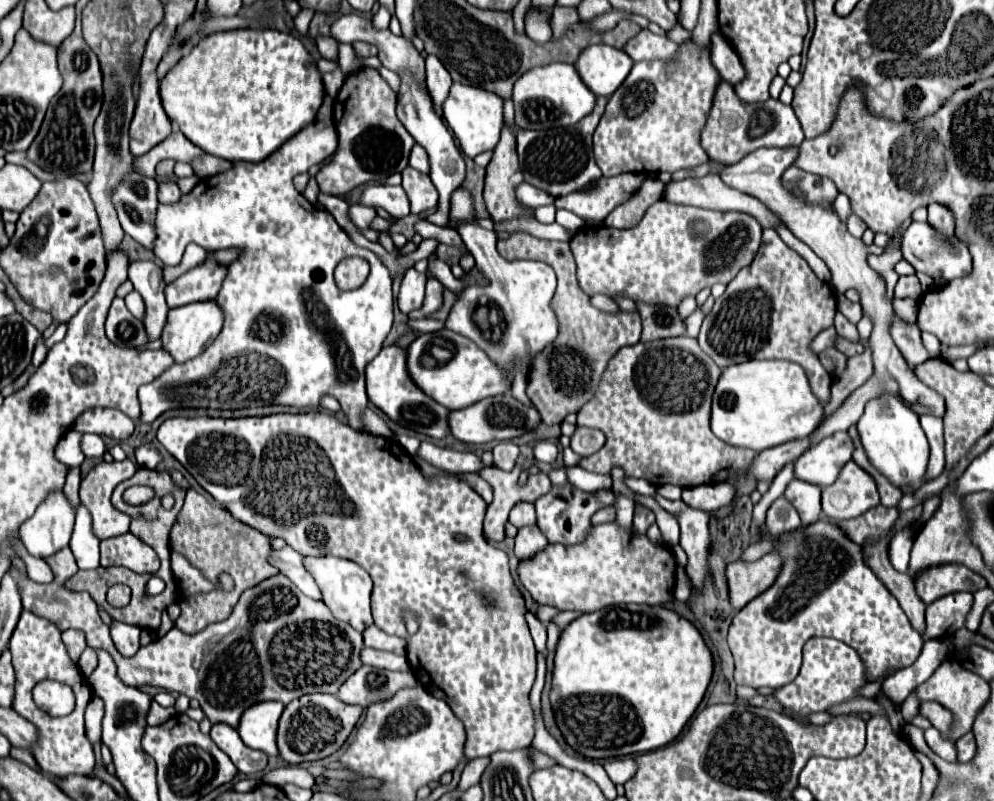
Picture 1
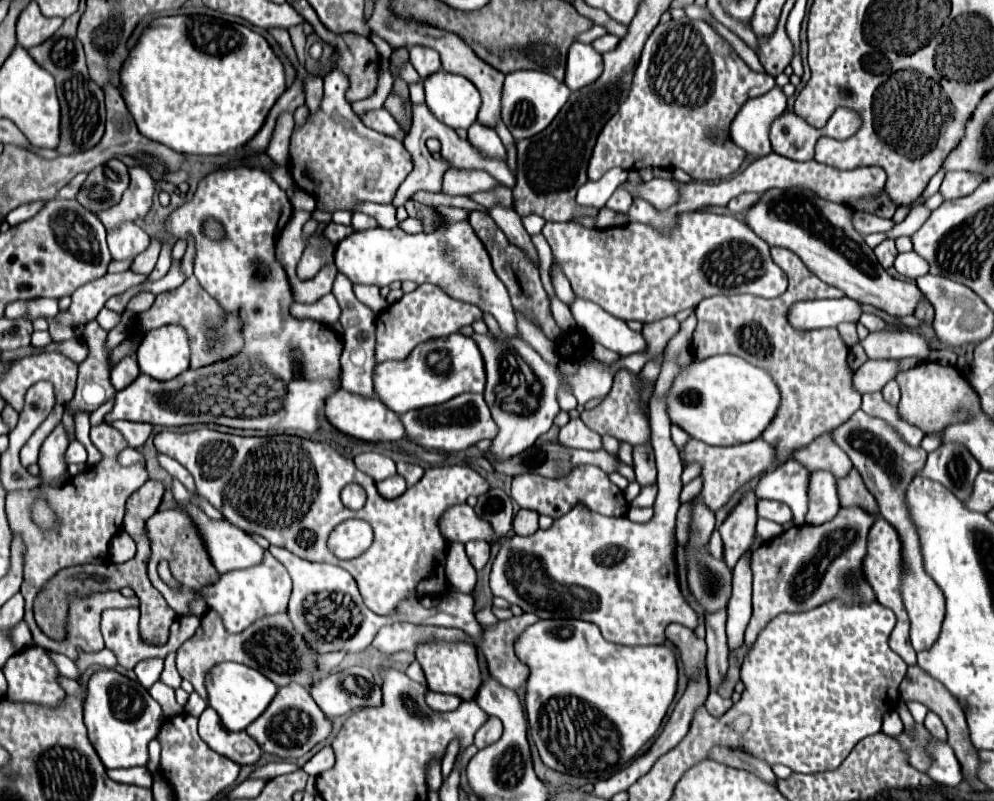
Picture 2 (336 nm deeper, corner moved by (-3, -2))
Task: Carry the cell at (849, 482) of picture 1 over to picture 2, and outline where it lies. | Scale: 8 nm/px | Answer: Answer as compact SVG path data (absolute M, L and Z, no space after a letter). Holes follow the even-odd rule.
M811 472L811 486L807 488L809 492L809 510L807 510L807 524L825 524L829 522L839 506L837 498L837 486L835 486L835 476L831 472Z

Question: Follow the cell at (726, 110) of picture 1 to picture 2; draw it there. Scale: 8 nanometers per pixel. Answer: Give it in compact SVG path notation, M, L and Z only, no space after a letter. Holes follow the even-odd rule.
M785 112L771 124L771 146L773 152L791 160L811 160L815 156L815 144L821 130L809 126L801 116Z

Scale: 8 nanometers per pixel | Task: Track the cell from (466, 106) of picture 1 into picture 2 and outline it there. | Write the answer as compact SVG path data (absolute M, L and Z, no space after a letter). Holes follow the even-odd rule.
M435 72L423 80L427 108L435 118L451 128L469 128L479 112L481 96L477 88L459 74Z

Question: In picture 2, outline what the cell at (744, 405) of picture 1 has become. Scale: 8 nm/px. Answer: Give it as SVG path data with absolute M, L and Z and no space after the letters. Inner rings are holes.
M723 354L681 368L665 402L671 424L679 424L691 438L711 446L735 446L759 438L769 426L779 408L779 390L765 370Z

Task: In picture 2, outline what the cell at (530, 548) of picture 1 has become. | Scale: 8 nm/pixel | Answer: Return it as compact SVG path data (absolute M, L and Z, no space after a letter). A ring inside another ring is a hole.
M519 510L515 520L513 520L513 528L519 536L529 536L533 532L537 532L539 524L537 524L539 514L535 514L533 510Z

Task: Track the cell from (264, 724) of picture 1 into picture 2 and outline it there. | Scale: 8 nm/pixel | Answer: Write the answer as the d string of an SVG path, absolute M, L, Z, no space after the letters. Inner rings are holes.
M223 662L219 666L213 666L205 674L205 680L207 680L207 696L209 696L207 702L219 714L223 726L231 732L245 730L255 718L263 714L271 698L277 694L277 686L267 676L263 676L255 668L249 668L245 664L235 664L235 662Z

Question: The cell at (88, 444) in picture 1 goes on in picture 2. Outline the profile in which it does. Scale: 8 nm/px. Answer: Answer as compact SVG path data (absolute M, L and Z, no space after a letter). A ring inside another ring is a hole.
M71 440L69 448L65 450L67 464L85 464L87 462L87 452L79 440Z

